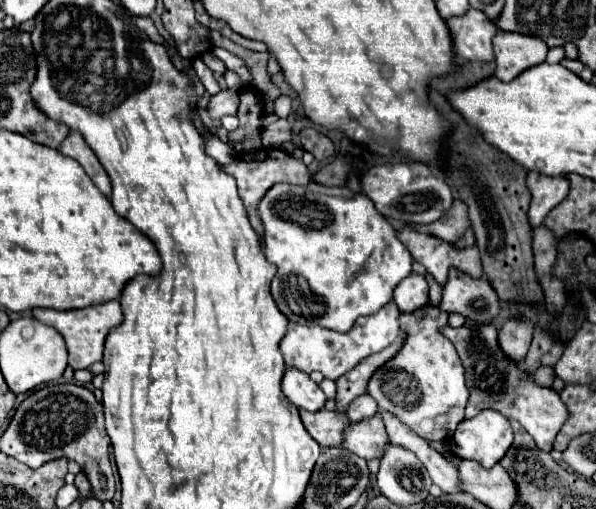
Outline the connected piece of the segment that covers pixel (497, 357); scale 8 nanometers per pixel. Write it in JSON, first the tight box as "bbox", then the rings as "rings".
{"bbox":[441,324,567,452],"rings":[[[487,324],[481,328],[473,326],[461,326],[461,328],[443,328],[441,330],[455,346],[457,354],[463,360],[465,366],[465,378],[467,388],[471,392],[465,418],[473,418],[481,410],[497,410],[505,414],[507,418],[515,418],[535,440],[535,444],[551,452],[557,432],[561,430],[563,422],[567,422],[567,406],[559,398],[559,394],[553,388],[539,388],[533,378],[525,376],[515,362],[511,362],[499,348],[497,342],[497,330],[495,326]]]}

